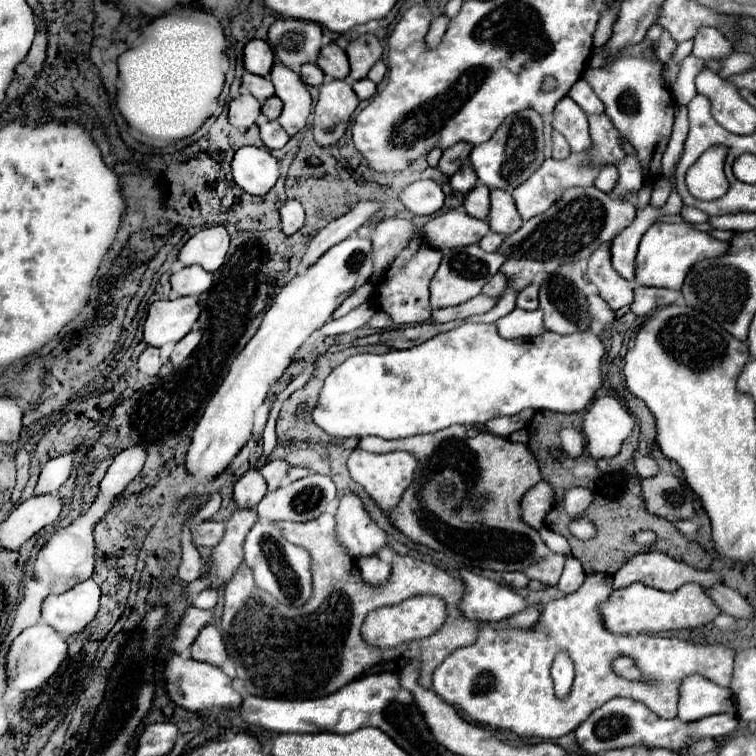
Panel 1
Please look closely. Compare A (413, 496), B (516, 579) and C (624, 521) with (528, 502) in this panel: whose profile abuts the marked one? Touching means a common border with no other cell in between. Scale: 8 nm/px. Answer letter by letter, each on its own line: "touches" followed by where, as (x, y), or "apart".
A: touches (519, 508)
B: apart
C: touches (553, 497)

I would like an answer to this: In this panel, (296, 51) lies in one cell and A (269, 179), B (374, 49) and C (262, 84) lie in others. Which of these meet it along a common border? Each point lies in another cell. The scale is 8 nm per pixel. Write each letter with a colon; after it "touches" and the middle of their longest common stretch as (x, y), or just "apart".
A: apart
B: apart
C: apart

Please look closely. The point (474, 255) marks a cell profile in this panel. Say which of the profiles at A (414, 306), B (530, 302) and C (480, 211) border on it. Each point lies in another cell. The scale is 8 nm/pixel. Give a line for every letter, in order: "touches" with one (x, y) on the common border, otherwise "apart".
A: touches (431, 279)
B: apart
C: apart

